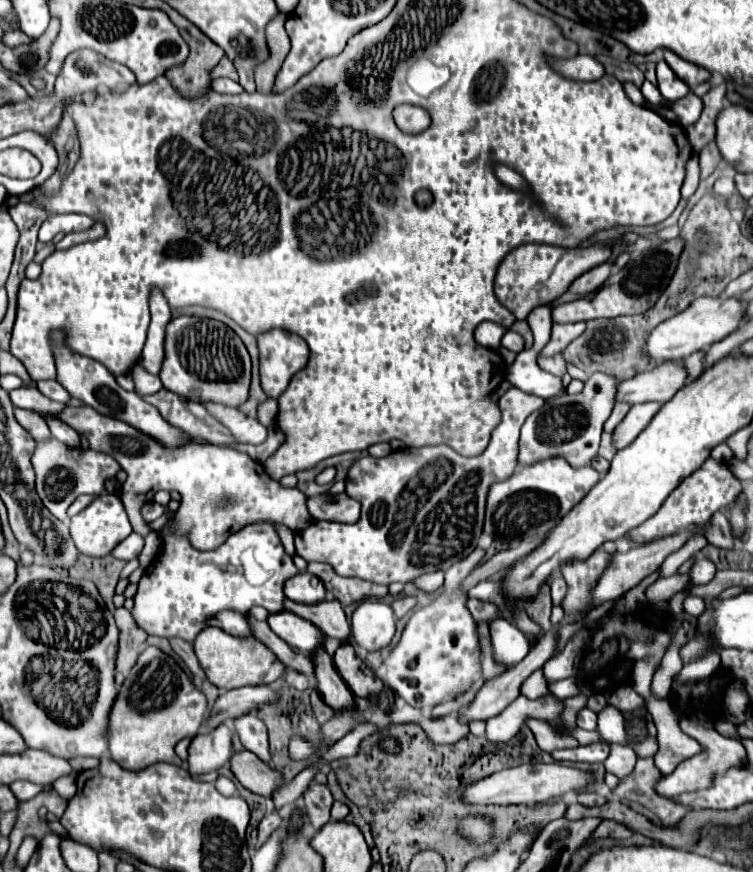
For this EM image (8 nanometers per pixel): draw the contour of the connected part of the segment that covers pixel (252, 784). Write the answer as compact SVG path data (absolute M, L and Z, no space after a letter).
M247 750L233 754L231 770L247 790L265 798L271 798L283 782L281 772L277 772L273 766L265 764L259 756L253 756L253 752Z

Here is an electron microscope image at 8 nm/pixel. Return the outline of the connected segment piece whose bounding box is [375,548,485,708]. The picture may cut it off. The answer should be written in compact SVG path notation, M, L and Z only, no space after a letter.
M477 548L445 572L443 592L437 594L431 604L411 614L401 640L375 672L413 708L433 708L447 700L455 700L467 694L473 682L481 676L481 644L477 624L469 614L467 590L463 590L461 584L481 562L483 554L485 552Z

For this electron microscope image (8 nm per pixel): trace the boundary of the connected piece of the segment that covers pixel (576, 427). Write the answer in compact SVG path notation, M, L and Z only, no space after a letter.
M601 372L591 374L581 394L559 394L549 398L543 408L535 410L521 428L519 464L533 464L543 458L561 456L573 468L583 468L593 462L599 450L603 424L613 410L613 398L617 392L617 380Z

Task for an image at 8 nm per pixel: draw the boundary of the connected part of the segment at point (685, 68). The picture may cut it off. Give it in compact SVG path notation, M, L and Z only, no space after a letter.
M663 50L663 58L665 58L665 62L669 64L669 68L671 68L685 84L689 84L689 86L703 84L703 82L707 82L707 80L711 78L711 74L709 74L705 68L695 66L695 64L691 64L691 62L685 62L683 58L679 58L679 56L677 56L675 52L671 52L671 50Z

